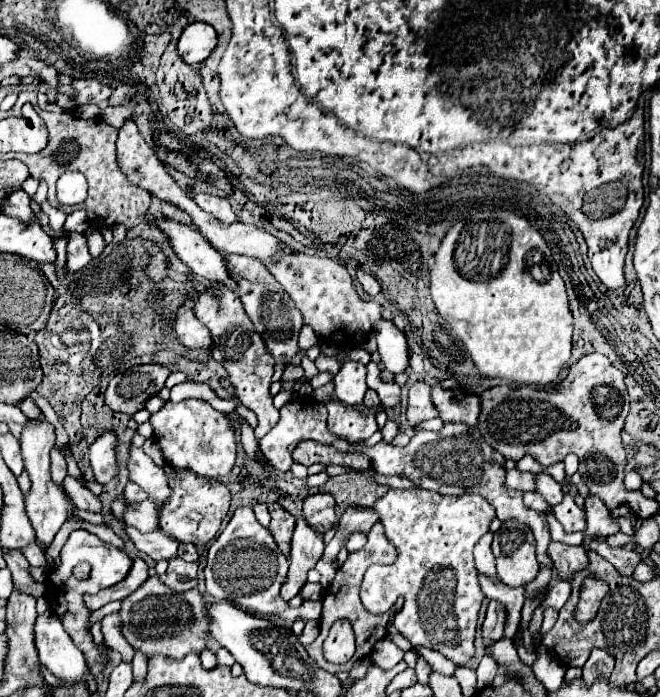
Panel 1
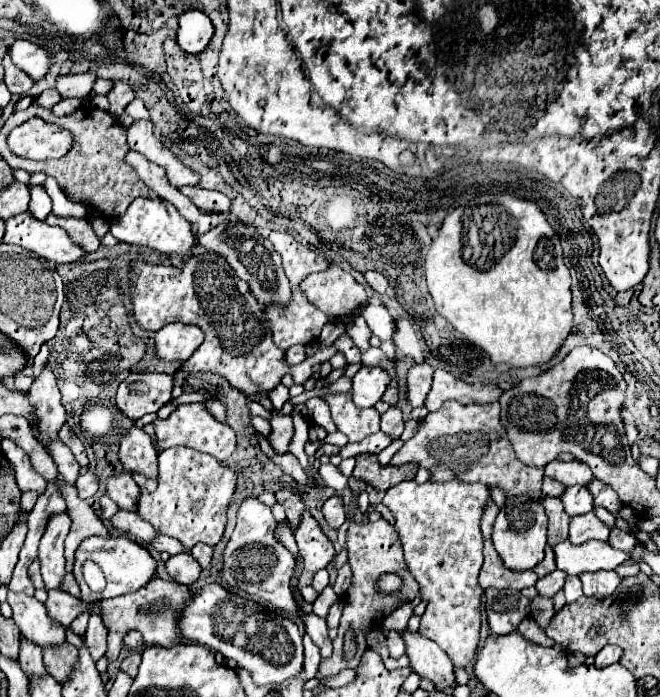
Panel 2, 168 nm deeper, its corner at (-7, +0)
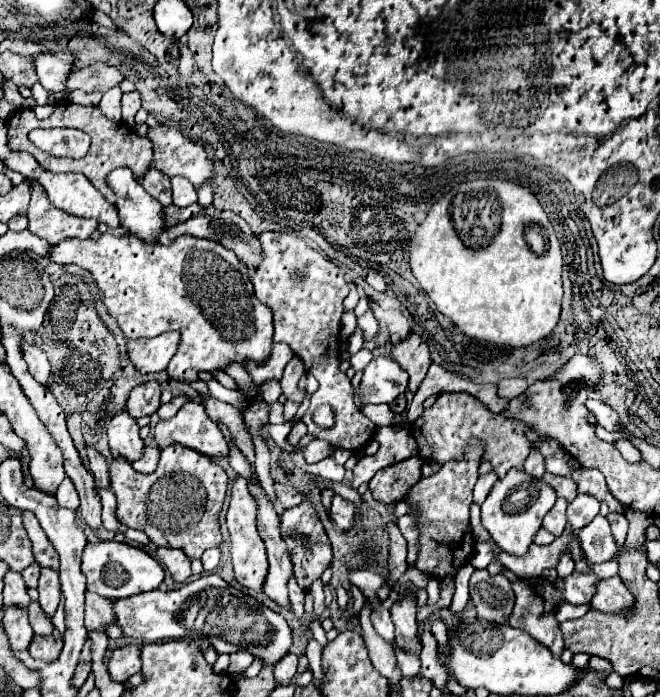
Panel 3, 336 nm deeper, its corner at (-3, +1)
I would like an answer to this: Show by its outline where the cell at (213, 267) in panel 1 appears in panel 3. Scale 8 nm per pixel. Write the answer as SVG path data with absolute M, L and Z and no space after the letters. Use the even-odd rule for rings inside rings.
M116 168L108 174L106 184L116 194L116 206L120 214L120 226L128 228L128 234L148 240L164 232L164 214L160 202L136 182L132 170Z

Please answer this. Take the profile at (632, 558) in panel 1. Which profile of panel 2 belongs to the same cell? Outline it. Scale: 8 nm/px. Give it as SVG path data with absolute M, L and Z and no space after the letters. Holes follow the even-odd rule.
M616 527L616 529L612 529L612 533L610 533L610 537L608 537L608 543L610 543L610 547L614 547L614 549L620 549L620 551L624 551L624 553L632 553L632 551L636 549L636 545L638 545L638 539L636 539L634 535L626 533L626 531L620 531L620 529Z

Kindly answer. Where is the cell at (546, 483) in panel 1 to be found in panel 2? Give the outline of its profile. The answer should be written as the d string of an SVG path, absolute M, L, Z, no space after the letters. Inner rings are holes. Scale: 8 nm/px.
M570 485L564 489L564 493L560 495L564 509L568 515L582 515L592 511L594 503L592 503L592 495L586 487L582 485Z

